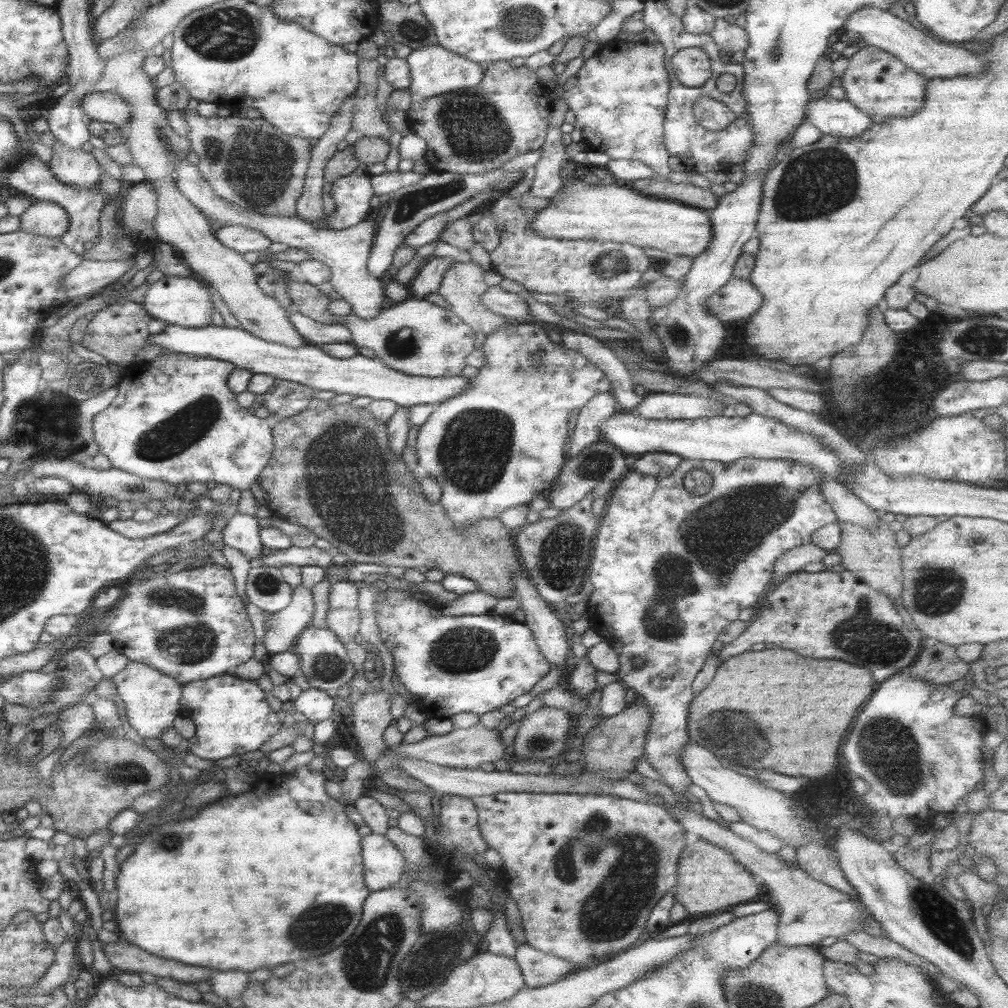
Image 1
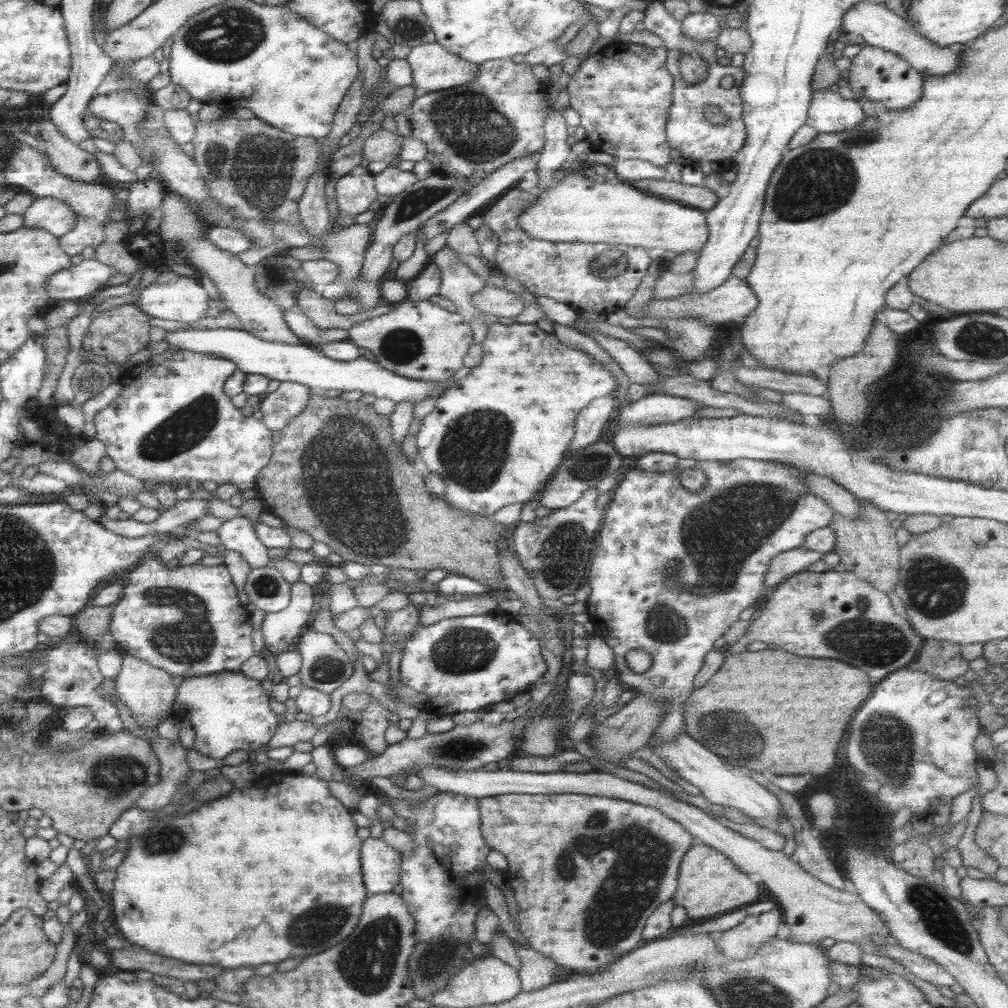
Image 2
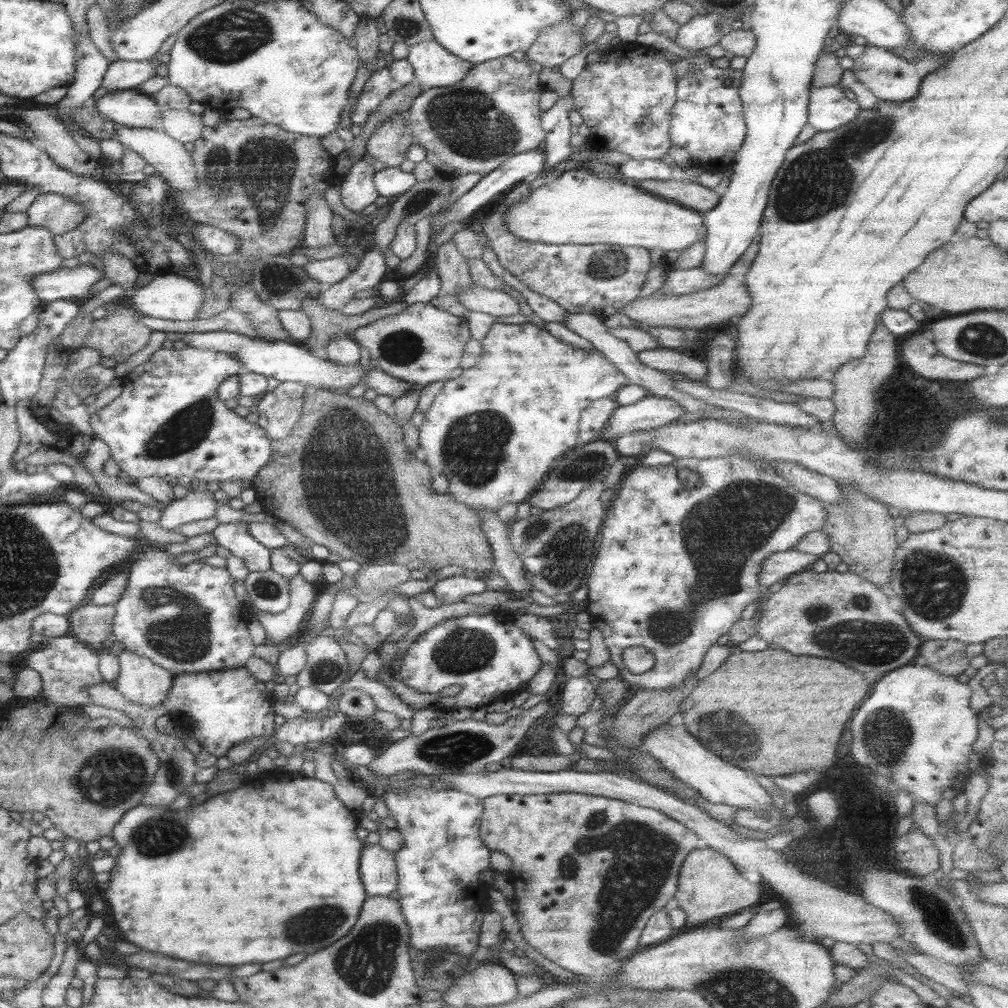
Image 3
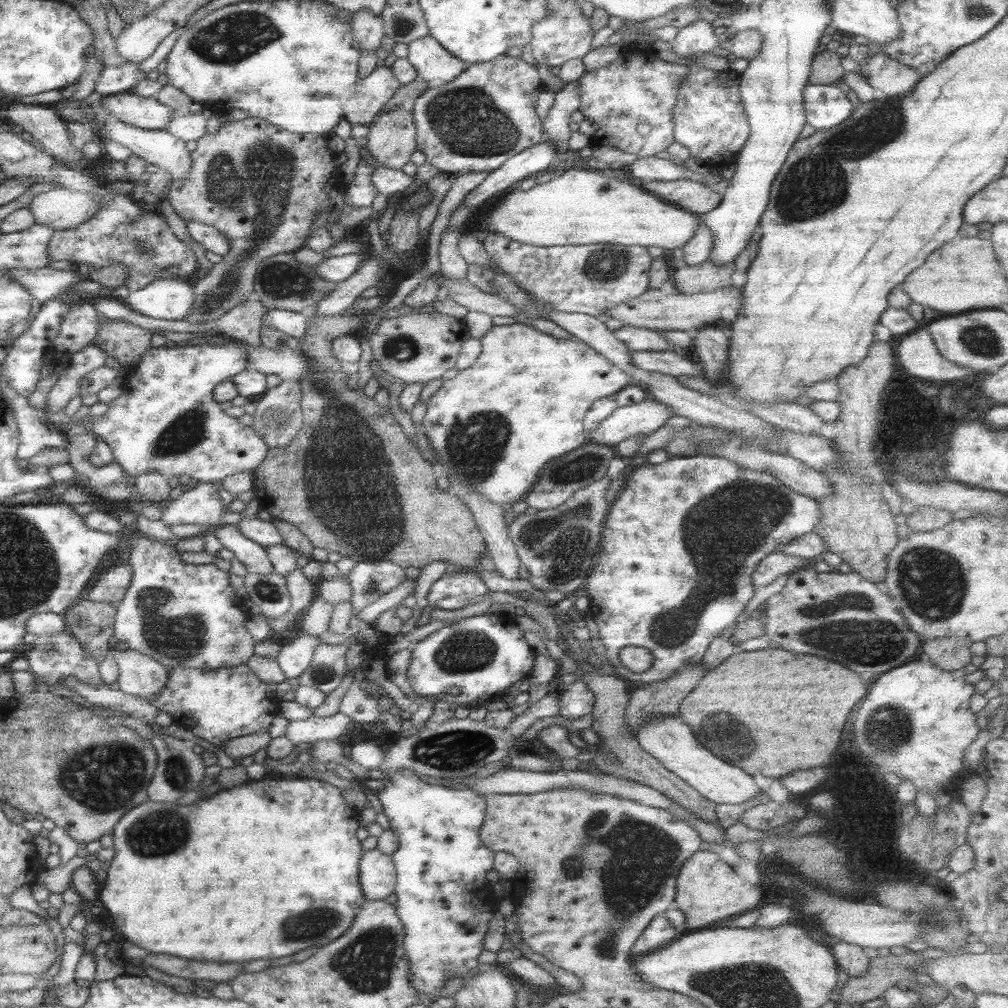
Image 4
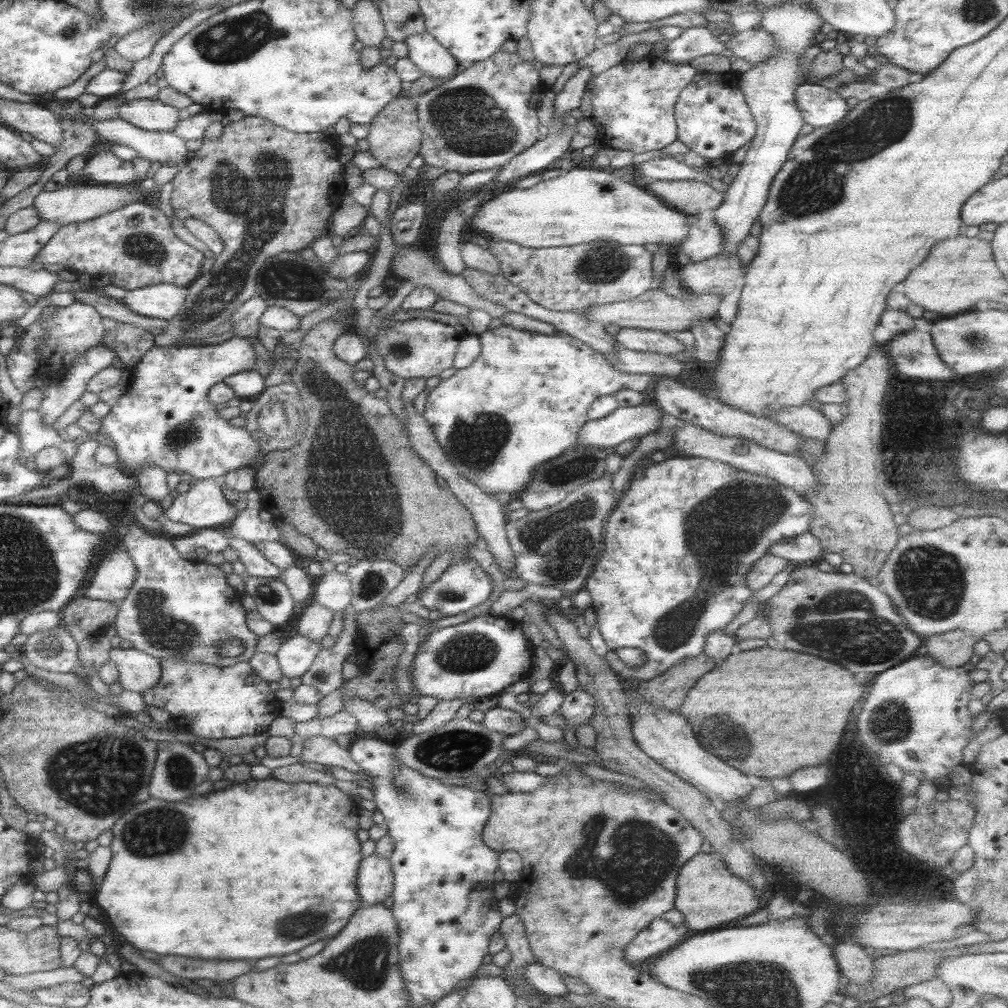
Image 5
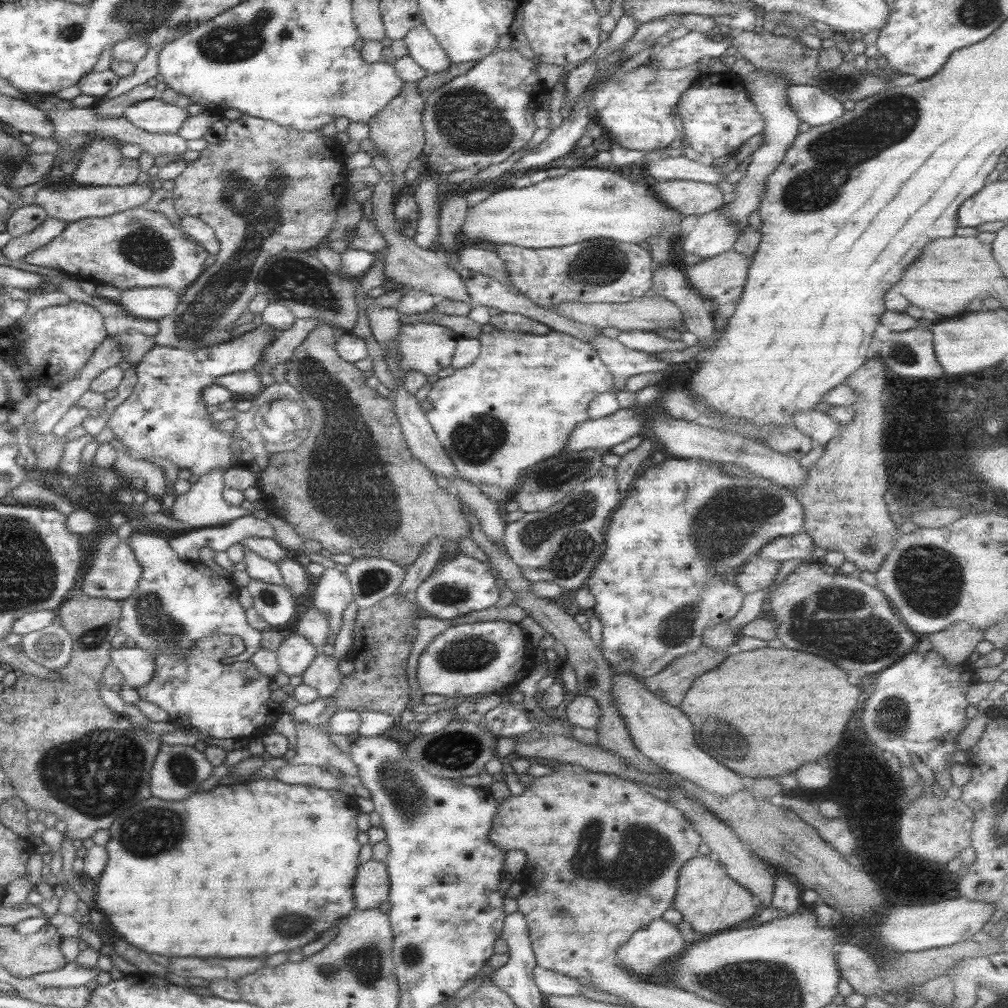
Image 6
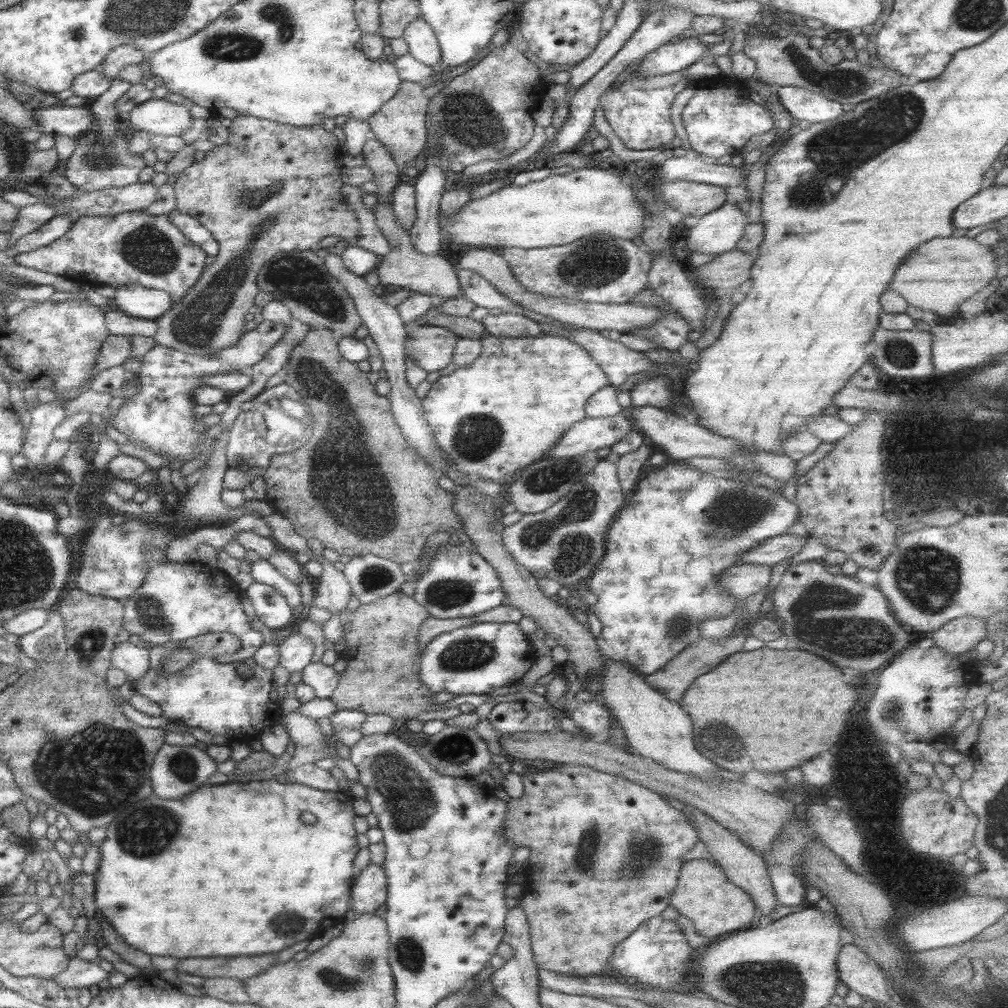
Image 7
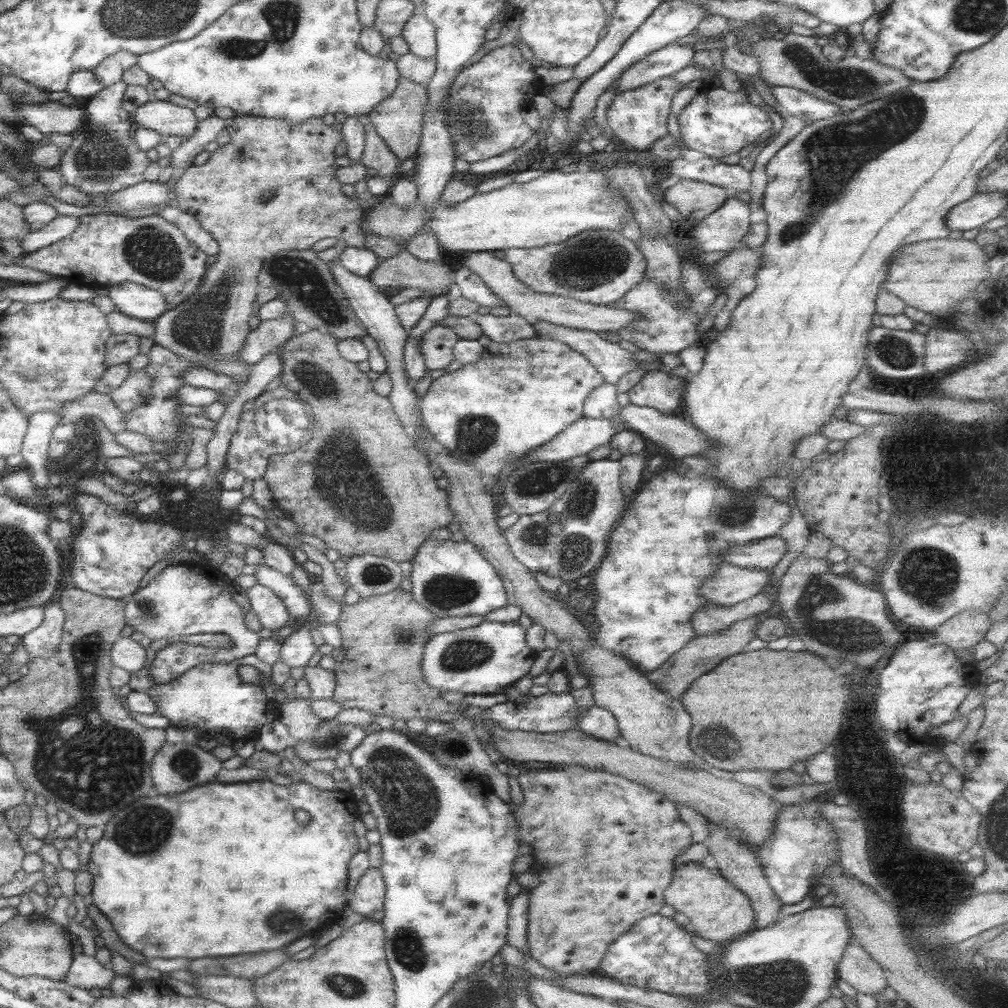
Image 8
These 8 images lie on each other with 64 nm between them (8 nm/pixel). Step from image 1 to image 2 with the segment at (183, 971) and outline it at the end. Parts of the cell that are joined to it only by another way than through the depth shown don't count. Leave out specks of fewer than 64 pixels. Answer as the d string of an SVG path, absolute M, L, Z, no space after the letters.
M125 944L124 948L112 949L112 960L115 966L125 971L146 971L153 975L174 977L181 981L197 982L214 980L224 970L216 966L192 966L158 954L149 953L136 945Z

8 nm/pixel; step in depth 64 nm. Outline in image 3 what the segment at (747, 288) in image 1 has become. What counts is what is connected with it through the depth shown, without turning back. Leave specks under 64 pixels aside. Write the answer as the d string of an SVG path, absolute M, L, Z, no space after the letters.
M726 275L720 284L708 290L698 290L690 294L670 295L658 289L650 296L634 299L630 304L622 307L619 312L634 322L640 322L643 325L641 328L666 326L666 328L706 330L711 324L739 319L750 309L750 305L752 305L752 300L750 300L750 294L748 294L744 281Z

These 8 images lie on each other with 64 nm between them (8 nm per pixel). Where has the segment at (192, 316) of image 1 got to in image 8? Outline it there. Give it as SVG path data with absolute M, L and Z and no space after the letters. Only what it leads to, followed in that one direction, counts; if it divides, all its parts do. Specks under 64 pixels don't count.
M124 282L109 287L115 310L144 321L154 322L168 308L166 298L158 290L150 290L135 282Z

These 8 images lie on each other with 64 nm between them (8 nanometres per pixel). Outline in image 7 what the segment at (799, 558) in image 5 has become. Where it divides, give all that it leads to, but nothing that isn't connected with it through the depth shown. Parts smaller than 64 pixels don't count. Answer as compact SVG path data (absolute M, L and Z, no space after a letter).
M781 534L780 536L766 539L756 545L756 548L742 553L739 564L764 564L764 566L779 566L784 559L792 558L798 554L806 544L806 538Z

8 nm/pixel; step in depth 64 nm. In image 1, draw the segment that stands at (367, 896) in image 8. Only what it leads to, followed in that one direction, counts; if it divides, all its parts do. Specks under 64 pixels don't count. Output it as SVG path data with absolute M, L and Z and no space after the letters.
M369 834L361 838L363 877L370 892L398 884L405 872L405 858L385 834Z

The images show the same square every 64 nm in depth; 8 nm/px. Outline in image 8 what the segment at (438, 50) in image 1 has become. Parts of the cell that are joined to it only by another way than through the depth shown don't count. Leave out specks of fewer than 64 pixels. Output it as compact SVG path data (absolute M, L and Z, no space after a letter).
M418 10L406 21L401 37L408 43L409 51L420 58L436 56L436 39L434 25Z

